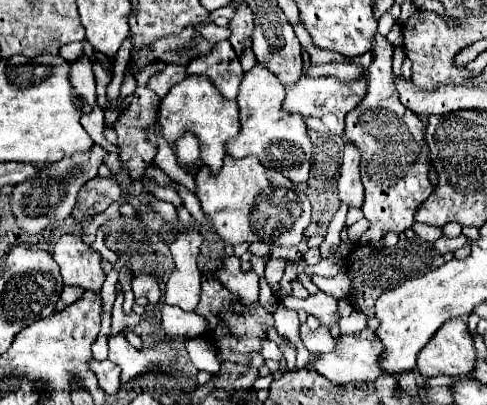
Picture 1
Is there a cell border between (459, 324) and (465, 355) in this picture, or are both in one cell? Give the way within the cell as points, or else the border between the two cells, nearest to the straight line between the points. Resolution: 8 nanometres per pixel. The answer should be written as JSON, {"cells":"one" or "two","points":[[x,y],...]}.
{"cells":"one","points":[[459,340]]}

